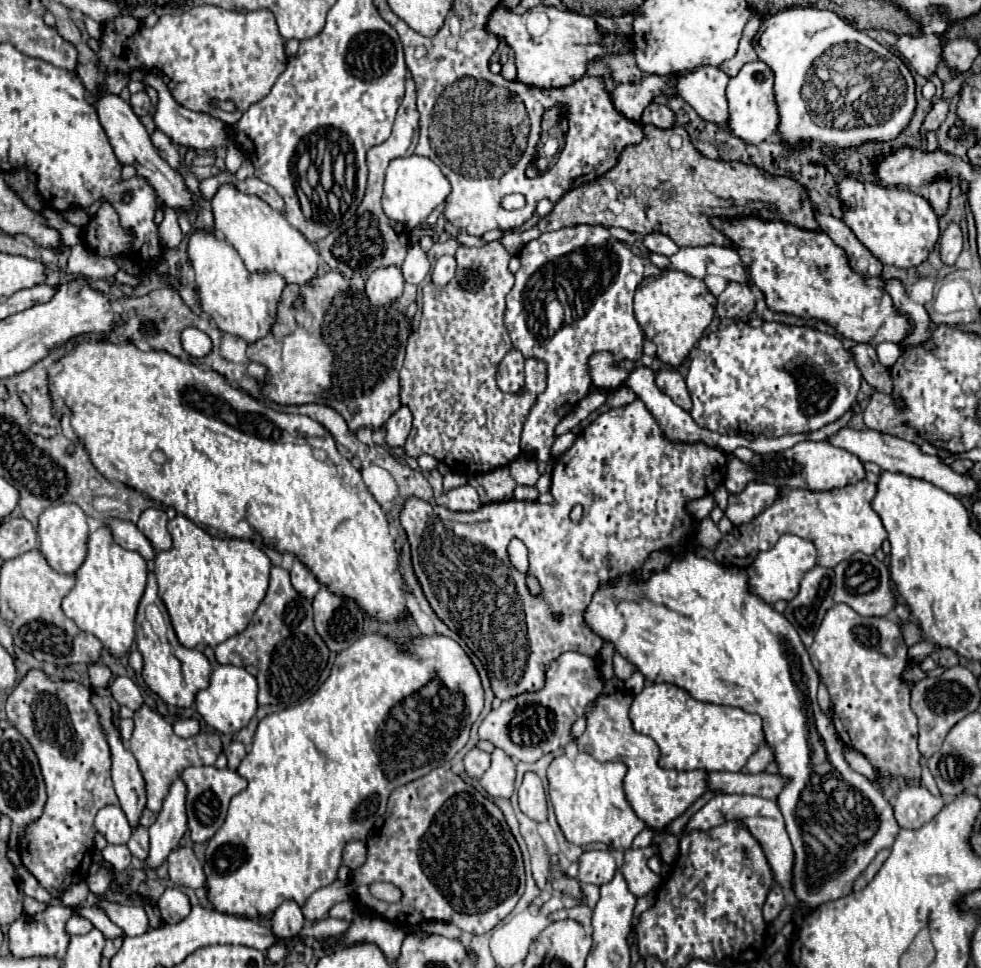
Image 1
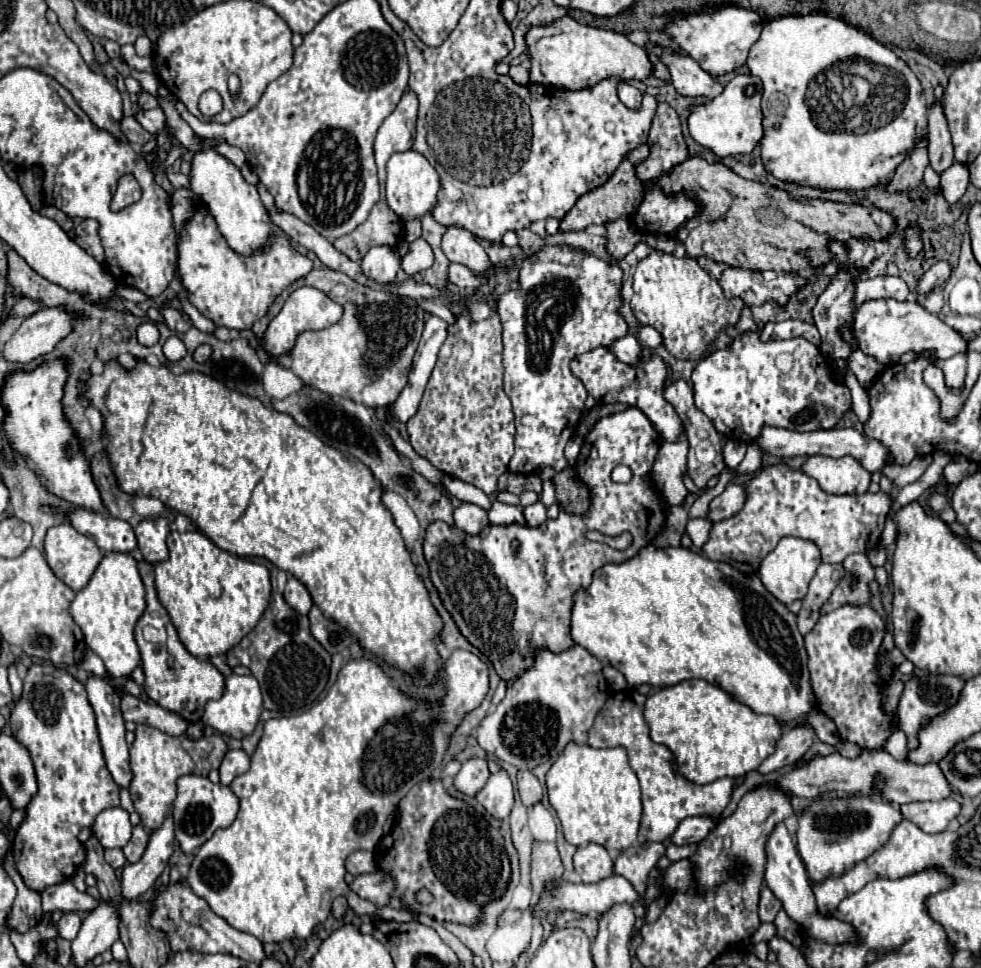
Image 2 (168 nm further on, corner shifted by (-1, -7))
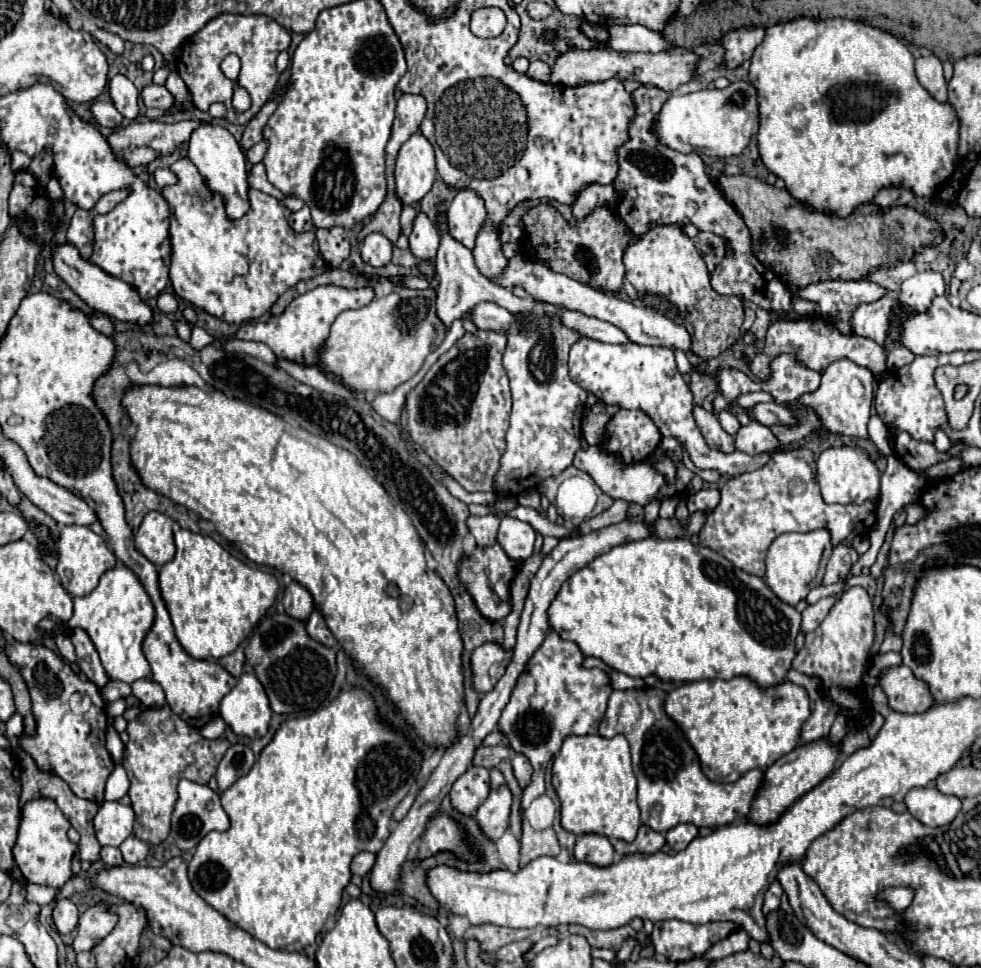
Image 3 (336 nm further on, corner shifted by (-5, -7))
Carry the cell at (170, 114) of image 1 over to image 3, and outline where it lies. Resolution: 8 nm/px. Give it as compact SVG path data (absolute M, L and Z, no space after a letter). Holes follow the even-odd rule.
M115 75L109 79L107 83L107 93L115 105L115 109L127 117L127 119L135 119L139 115L139 105L137 105L137 97L139 91L137 87L125 77L125 75Z

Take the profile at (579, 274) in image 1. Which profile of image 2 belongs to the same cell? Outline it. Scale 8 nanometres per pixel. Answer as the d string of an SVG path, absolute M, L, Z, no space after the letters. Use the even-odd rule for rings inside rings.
M543 245L527 259L523 259L523 265L519 269L519 287L499 297L497 307L503 325L505 347L503 389L513 403L517 425L515 455L509 461L511 473L535 475L543 467L553 467L555 471L569 467L563 455L563 447L573 437L585 409L583 401L587 399L583 381L571 371L571 359L585 355L597 347L611 349L615 341L629 335L629 323L621 311L621 287L623 269L619 265L611 265L597 255L571 245Z

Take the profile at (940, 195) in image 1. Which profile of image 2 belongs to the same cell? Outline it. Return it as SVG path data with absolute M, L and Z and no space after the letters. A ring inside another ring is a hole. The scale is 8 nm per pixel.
M933 105L929 109L929 165L937 175L953 165L953 145L951 133L947 129L947 119L943 115L941 105Z

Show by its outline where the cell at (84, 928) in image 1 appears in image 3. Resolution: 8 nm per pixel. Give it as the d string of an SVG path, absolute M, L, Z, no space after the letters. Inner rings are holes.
M57 897L55 899L55 907L53 907L53 923L57 927L57 931L63 933L71 933L77 927L79 921L79 913L77 907L65 899L65 897Z

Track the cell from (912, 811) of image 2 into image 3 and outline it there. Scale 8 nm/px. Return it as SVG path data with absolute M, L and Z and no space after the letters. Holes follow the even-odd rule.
M917 787L905 795L905 805L913 817L919 817L923 825L947 825L961 811L961 799L945 795L935 787Z

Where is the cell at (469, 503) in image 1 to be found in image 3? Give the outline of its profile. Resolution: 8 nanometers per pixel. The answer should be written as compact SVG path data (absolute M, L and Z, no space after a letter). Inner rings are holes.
M485 515L485 517L469 517L467 525L471 535L477 539L479 547L491 547L495 545L497 529L499 529L499 517L497 515Z

